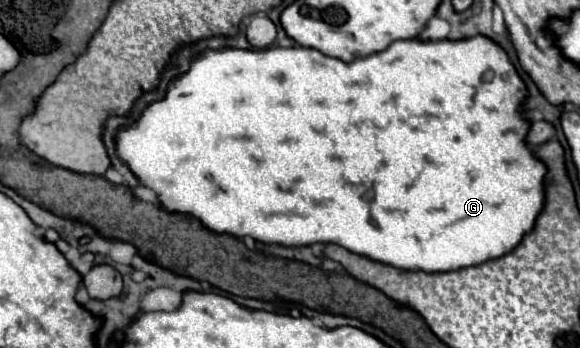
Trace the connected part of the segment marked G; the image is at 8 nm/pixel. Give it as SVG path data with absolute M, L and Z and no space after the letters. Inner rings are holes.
M474 36L474 38L468 38L468 40L458 40L458 42L452 42L452 40L438 40L438 42L422 42L422 40L396 40L392 42L386 50L382 52L376 52L376 54L370 54L366 58L356 58L352 62L342 62L338 58L330 58L330 56L324 56L322 52L318 50L312 50L312 48L302 48L302 46L292 46L292 48L282 48L282 46L270 46L270 48L264 48L264 50L240 50L240 48L224 48L224 50L204 50L200 52L188 72L180 74L180 76L174 76L168 86L166 86L166 94L162 100L156 100L156 102L150 102L142 114L128 126L120 128L116 132L116 140L114 140L114 146L116 146L116 156L130 168L130 172L138 178L138 182L156 192L158 200L160 200L160 206L166 210L166 212L178 212L178 214L190 214L194 218L200 220L200 224L216 234L230 234L230 236L236 236L236 238L242 238L242 236L250 236L258 242L264 242L264 244L282 244L282 246L312 246L312 244L338 244L338 246L344 246L346 250L354 252L354 254L360 254L360 256L366 256L366 258L372 258L376 262L382 262L382 264L392 264L400 270L422 270L422 272L448 272L448 270L460 270L460 268L466 268L466 266L478 266L486 260L492 260L492 258L500 258L504 254L508 254L510 250L514 250L522 236L528 234L528 230L532 230L534 222L536 222L536 216L540 214L542 206L544 206L544 174L546 174L546 166L536 158L532 156L534 152L526 146L524 142L524 136L528 134L528 122L520 118L518 114L518 108L520 108L520 100L526 96L526 88L524 88L524 82L520 80L520 76L516 74L512 62L508 60L506 52L496 44L492 42L490 38L486 36Z

